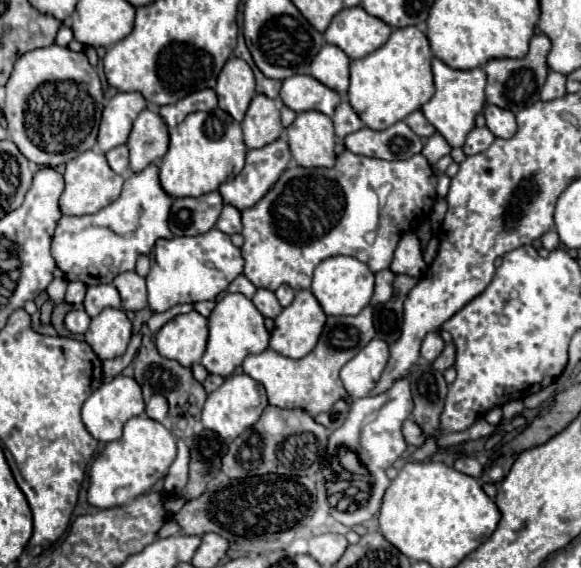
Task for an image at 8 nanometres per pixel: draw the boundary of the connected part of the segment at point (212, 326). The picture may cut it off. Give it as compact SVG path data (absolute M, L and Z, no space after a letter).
M226 293L216 303L216 307L208 317L208 329L210 329L208 345L200 363L208 369L208 373L222 377L232 375L234 369L242 365L244 357L252 353L262 353L268 347L268 339L270 339L270 333L264 327L264 317L254 307L254 303L242 293Z

